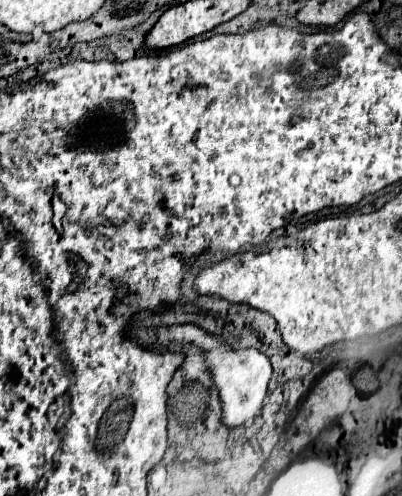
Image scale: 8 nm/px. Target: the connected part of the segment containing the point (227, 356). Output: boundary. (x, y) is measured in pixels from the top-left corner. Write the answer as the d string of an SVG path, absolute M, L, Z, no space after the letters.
M176 325L170 329L158 329L158 339L164 341L164 345L168 343L178 343L178 345L186 345L186 343L198 343L204 351L206 357L206 365L214 375L214 383L220 389L220 401L222 401L222 409L224 409L224 425L228 427L238 427L238 425L250 425L262 409L262 401L266 397L266 389L268 389L268 381L272 377L272 367L266 355L262 355L256 349L230 349L222 337L214 337L202 329L198 329L196 325Z

